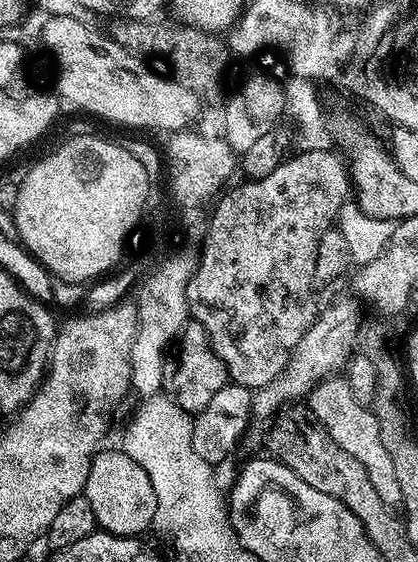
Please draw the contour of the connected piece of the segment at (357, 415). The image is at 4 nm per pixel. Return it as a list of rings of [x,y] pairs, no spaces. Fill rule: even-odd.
[[[335,374],[321,380],[309,394],[308,410],[325,428],[332,442],[336,442],[340,450],[352,454],[356,462],[360,462],[360,466],[368,470],[368,478],[376,494],[380,494],[380,498],[384,498],[384,502],[392,506],[401,505],[402,495],[396,479],[396,465],[392,462],[392,454],[388,454],[384,441],[380,438],[380,425],[376,422],[373,407],[356,402],[345,375]]]

